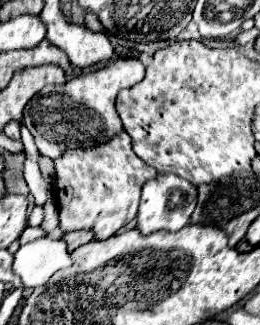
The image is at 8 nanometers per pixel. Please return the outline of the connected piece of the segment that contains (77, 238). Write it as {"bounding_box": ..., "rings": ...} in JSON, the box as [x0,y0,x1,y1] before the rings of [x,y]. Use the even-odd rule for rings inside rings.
{"bounding_box":[63,230,93,252],"rings":[[[75,230],[75,232],[67,232],[67,234],[63,234],[63,240],[67,242],[69,252],[73,252],[75,248],[79,248],[79,246],[83,246],[83,244],[91,242],[91,240],[93,240],[93,232],[87,232],[87,230]]]}

